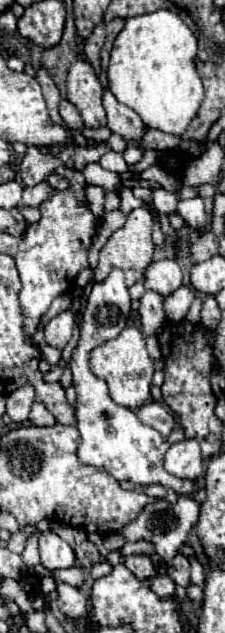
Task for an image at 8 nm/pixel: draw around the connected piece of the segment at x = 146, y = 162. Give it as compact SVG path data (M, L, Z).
M144 150L144 154L142 154L142 158L134 164L134 166L130 166L130 170L132 170L132 174L134 176L140 176L140 172L144 172L148 166L152 166L152 164L158 164L158 152L156 150Z

